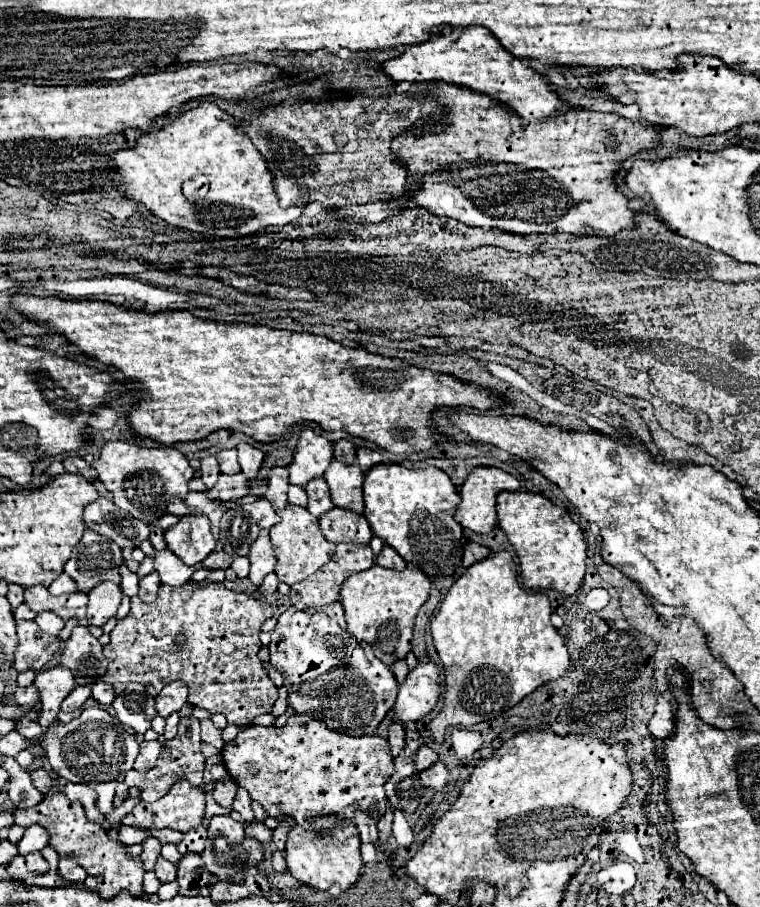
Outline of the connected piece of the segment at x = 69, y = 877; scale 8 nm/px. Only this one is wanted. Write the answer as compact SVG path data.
M59 859L59 875L65 883L83 883L87 873L77 865L75 859Z

